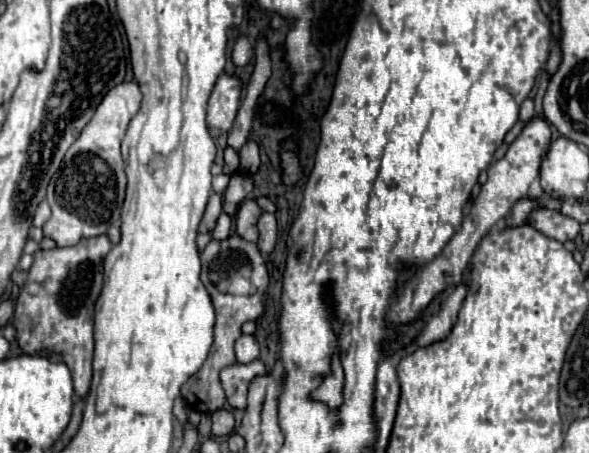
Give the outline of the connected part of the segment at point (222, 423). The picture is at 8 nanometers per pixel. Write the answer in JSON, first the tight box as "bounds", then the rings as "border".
{"bounds":[211,410,235,436],"border":[[[217,410],[211,414],[213,418],[213,436],[227,436],[235,428],[235,416],[229,410]]]}

